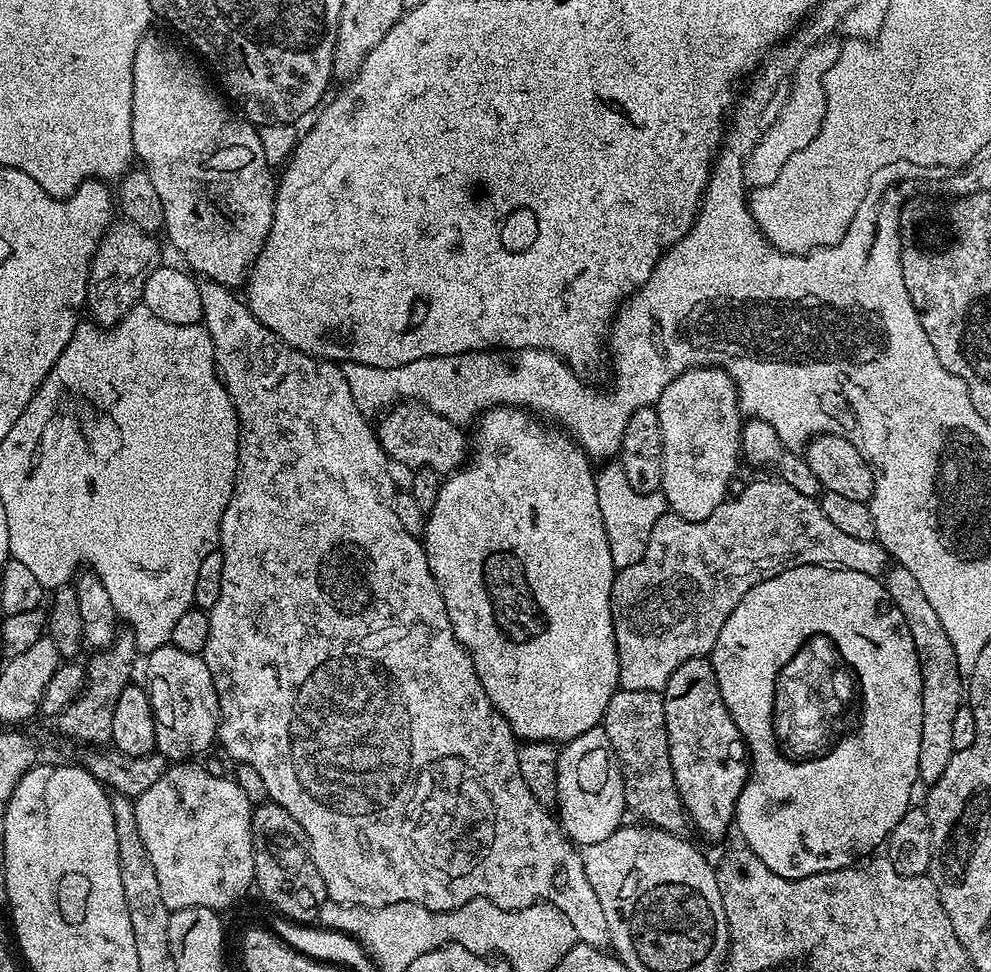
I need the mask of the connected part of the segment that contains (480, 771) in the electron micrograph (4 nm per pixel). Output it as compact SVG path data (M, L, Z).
M220 285L220 286L219 286L219 287L218 287L218 288L212 288L212 296L208 296L208 317L207 317L207 318L205 318L205 319L204 319L204 320L202 320L202 323L203 323L203 326L204 326L204 329L206 329L206 330L207 330L207 331L208 331L208 333L209 333L209 334L210 334L210 338L211 338L211 339L212 339L212 341L213 341L213 342L214 342L214 362L215 362L215 363L216 363L216 372L217 372L217 373L218 373L218 375L220 375L220 380L221 380L221 382L222 382L222 383L223 383L223 384L224 384L224 389L226 389L226 391L227 391L227 392L229 392L229 394L231 394L231 395L232 395L232 404L233 404L233 405L234 405L234 407L236 407L236 417L237 417L237 418L238 418L238 422L239 422L239 423L240 423L240 437L239 437L239 438L238 438L238 466L237 466L237 467L236 467L236 481L235 481L235 482L234 482L234 486L233 486L233 487L232 487L232 493L231 493L231 494L230 494L230 502L229 502L229 503L228 503L228 505L227 505L227 506L226 506L226 510L225 510L225 511L224 511L224 513L223 513L223 514L222 514L222 522L221 522L221 523L220 523L220 543L219 543L219 545L218 545L218 551L219 551L219 552L220 552L220 553L221 553L221 554L222 554L222 590L221 590L221 591L220 591L220 592L219 592L219 593L218 593L218 602L214 602L214 606L213 606L213 607L212 607L212 608L211 608L211 609L210 609L210 611L209 611L209 612L208 612L208 617L209 617L209 618L210 618L210 638L206 638L206 646L205 646L205 647L204 647L204 650L203 650L203 653L202 653L202 655L203 655L203 658L204 658L204 661L205 661L205 662L206 662L206 666L210 666L210 678L214 678L214 690L215 690L215 691L216 691L216 693L217 693L217 694L218 694L218 698L219 698L219 699L220 699L220 731L219 731L219 733L218 733L218 744L219 744L219 747L221 747L221 746L222 746L222 747L224 747L224 748L225 748L225 750L226 750L226 751L228 751L228 752L229 752L229 754L230 754L230 755L232 755L232 756L233 756L233 758L234 758L234 759L233 759L233 761L236 761L236 762L239 762L239 763L242 763L242 764L249 764L249 765L250 765L250 766L254 766L254 770L258 770L258 775L259 775L259 776L261 776L261 777L262 777L262 782L266 782L266 790L267 790L267 791L268 791L268 800L269 800L269 801L271 801L271 803L274 803L274 804L277 804L277 805L278 805L278 806L282 806L282 810L286 810L286 814L290 814L290 818L294 818L294 822L298 822L298 826L302 826L302 830L306 830L306 838L307 838L307 839L308 839L308 841L309 841L309 842L310 842L310 854L311 854L311 855L312 855L312 857L313 857L313 858L314 858L314 866L318 866L318 874L322 874L322 882L323 882L323 883L324 883L324 885L325 885L325 886L326 886L326 890L327 890L327 891L328 891L328 899L329 899L329 900L333 900L333 901L334 901L334 902L338 902L338 903L339 903L339 904L357 904L357 905L358 905L358 906L366 906L366 907L367 907L367 908L377 908L377 907L378 907L378 906L386 906L386 905L387 905L387 904L393 904L393 903L394 903L394 902L414 902L414 903L415 903L415 904L417 904L417 905L418 905L418 906L426 906L426 910L430 910L430 911L431 911L431 912L449 912L449 911L450 911L450 910L454 910L454 909L455 909L455 908L461 908L461 907L462 907L462 906L466 906L466 902L470 902L470 901L471 901L471 900L489 900L489 901L490 901L490 902L491 902L491 903L492 903L492 904L493 904L493 905L494 905L494 906L498 906L498 907L499 907L499 908L501 908L501 909L502 909L502 910L506 910L506 911L507 911L507 912L517 912L517 911L518 911L518 910L522 910L522 909L523 909L523 908L529 908L529 907L530 907L530 905L531 905L531 904L539 904L539 903L541 903L541 902L543 902L543 903L546 903L546 904L553 904L553 905L554 905L554 907L555 907L555 908L557 908L557 909L558 909L558 910L562 910L562 911L563 911L563 912L564 912L564 913L565 913L565 914L566 914L566 918L570 918L570 926L574 926L574 930L575 930L575 931L576 931L576 938L577 938L577 941L579 941L579 943L581 943L581 944L589 944L589 945L590 945L590 946L594 946L594 947L595 947L595 948L602 948L602 949L607 949L607 948L608 948L608 947L609 947L609 944L610 944L610 930L609 930L609 929L608 929L608 927L607 927L607 926L606 926L606 918L605 918L605 916L604 916L604 915L603 915L603 914L602 914L602 905L601 905L601 904L600 904L600 903L598 903L598 894L594 894L594 886L590 886L590 878L586 878L586 870L585 870L585 869L584 869L584 867L583 867L583 866L582 866L582 858L581 858L581 857L580 857L580 852L579 852L579 851L578 851L578 848L577 848L577 845L575 845L575 844L573 844L573 843L572 843L572 841L571 841L571 840L569 840L569 839L568 839L568 836L567 836L567 834L566 834L566 833L565 833L565 832L564 832L564 829L563 829L563 828L561 828L561 827L560 827L560 822L559 822L559 819L557 819L557 817L556 817L556 816L555 816L555 815L553 815L553 813L552 813L552 816L551 816L551 814L550 814L550 813L548 813L548 812L551 812L551 811L549 811L549 809L548 809L548 808L547 808L547 807L545 807L545 805L542 805L542 804L539 804L539 803L538 803L538 801L536 801L536 799L535 799L535 798L534 798L534 794L530 794L530 789L528 789L528 787L526 787L526 782L522 782L522 770L518 770L518 738L517 738L517 737L516 737L516 735L515 735L515 734L513 734L513 733L512 733L512 728L511 728L511 726L510 726L510 725L508 725L508 723L506 723L506 722L505 722L505 720L504 720L504 719L503 719L503 718L502 718L502 717L500 717L500 712L499 712L499 711L498 711L498 709L497 709L497 708L493 708L493 706L492 706L492 703L491 703L491 702L490 702L490 698L486 698L486 690L482 690L482 684L481 684L481 683L480 683L480 682L478 682L478 674L477 674L477 673L476 673L476 671L475 671L475 670L474 670L474 664L473 664L473 662L472 662L472 660L471 660L471 659L470 659L470 658L469 658L469 656L468 656L468 651L467 651L467 650L465 650L465 649L464 649L464 647L462 647L462 646L461 646L461 645L460 645L460 643L459 643L459 642L458 642L458 638L457 638L457 637L456 637L456 635L455 635L455 634L454 634L454 630L453 630L453 629L452 629L452 627L451 627L451 626L450 626L450 618L449 618L449 617L448 617L448 615L447 615L447 614L446 614L446 602L442 602L442 594L441 594L441 593L440 593L440 591L439 591L439 590L438 590L438 582L434 582L434 574L430 574L430 566L429 566L429 565L428 565L428 559L427 559L427 558L426 558L426 554L425 554L425 553L424 553L424 545L423 545L423 543L421 543L421 541L420 541L420 540L419 540L419 539L417 539L417 537L414 537L414 536L411 536L411 535L410 535L410 534L406 534L406 530L405 530L405 529L404 529L404 528L403 528L403 527L402 527L402 522L398 522L398 514L394 514L394 502L395 502L395 501L396 501L396 497L395 497L395 495L394 495L394 487L393 487L393 488L392 488L392 476L391 476L391 474L390 474L390 473L388 473L388 467L390 467L390 461L389 461L389 459L388 459L388 455L387 455L387 454L385 454L385 453L384 453L384 448L383 448L383 446L382 446L382 445L381 445L381 444L380 444L380 437L379 437L379 435L377 435L377 433L376 433L376 432L375 432L375 431L374 431L374 428L373 428L373 425L372 425L372 428L371 428L371 426L370 426L370 425L368 425L368 422L370 422L370 420L369 420L369 417L368 417L368 416L367 416L367 415L365 415L365 414L364 414L364 413L363 413L363 412L361 412L361 411L360 411L360 408L359 408L359 407L358 407L358 406L357 406L357 405L356 405L356 404L355 404L355 400L354 400L354 394L352 394L352 393L351 393L351 390L350 390L350 386L349 386L349 385L348 385L348 382L347 382L347 379L346 379L346 378L345 378L345 377L344 377L344 376L343 376L343 370L342 370L342 368L341 368L341 365L340 365L340 364L339 364L339 363L336 363L336 362L333 362L333 361L331 361L331 360L321 360L321 359L320 359L320 357L319 357L319 356L308 356L308 355L306 355L306 353L304 353L304 352L299 352L299 350L297 350L297 348L292 348L292 347L291 347L291 346L289 346L289 344L287 344L287 343L286 343L286 342L282 342L282 341L281 341L281 340L280 340L280 339L279 339L279 338L277 338L277 337L276 337L276 336L275 336L275 335L274 335L274 334L273 334L273 333L272 333L272 332L271 332L271 330L270 330L270 329L269 329L269 328L267 328L267 327L266 327L266 326L262 326L262 322L258 322L258 321L257 321L257 320L255 320L255 319L254 319L254 318L253 318L253 317L252 317L252 311L251 311L251 310L249 310L249 308L248 308L248 305L247 305L247 303L245 303L245 301L244 301L244 300L243 300L243 299L241 299L241 297L240 297L240 300L239 300L239 298L238 298L238 297L236 297L236 296L235 296L235 295L236 295L236 294L237 294L237 293L236 293L236 292L235 292L235 291L232 291L232 290L229 290L229 289L227 289L227 288L225 288L225 287L224 287L224 285Z

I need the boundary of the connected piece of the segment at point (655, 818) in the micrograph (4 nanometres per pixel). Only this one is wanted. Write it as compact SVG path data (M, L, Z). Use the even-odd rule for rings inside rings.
M620 688L606 706L602 727L620 764L627 811L641 816L645 825L679 833L680 827L686 824L686 813L668 757L663 695L650 690Z

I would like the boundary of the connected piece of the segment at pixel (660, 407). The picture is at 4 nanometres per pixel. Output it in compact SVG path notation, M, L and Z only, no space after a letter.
M696 367L686 370L680 377L674 378L670 386L666 386L661 394L661 398L654 405L658 414L658 422L662 422L662 497L669 504L671 515L686 518L686 522L702 522L702 518L710 518L714 510L729 495L728 483L732 480L732 475L736 472L736 463L741 463L742 453L740 450L740 429L742 427L742 413L740 410L740 400L736 396L736 384L721 368L717 367Z

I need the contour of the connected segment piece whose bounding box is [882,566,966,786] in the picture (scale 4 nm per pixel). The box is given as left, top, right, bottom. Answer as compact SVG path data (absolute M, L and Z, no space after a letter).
M892 566L882 583L898 610L902 610L902 618L906 618L906 626L910 626L910 638L914 638L914 650L918 654L922 674L922 742L918 742L916 774L921 785L931 786L938 782L938 778L942 778L946 766L950 766L950 758L956 753L953 721L966 700L966 680L958 666L954 646L938 618L938 610L930 606L930 601L921 584L914 579L914 574L905 568Z

